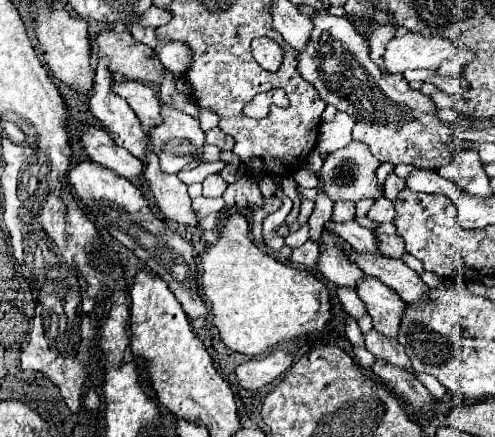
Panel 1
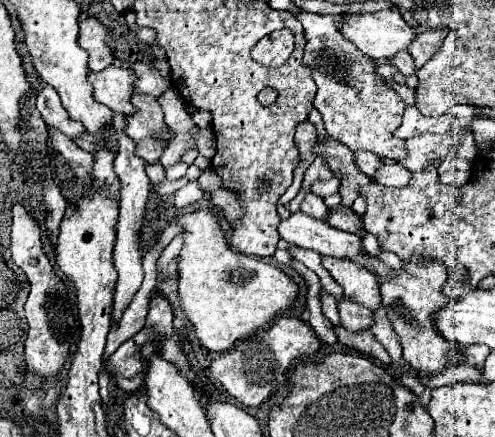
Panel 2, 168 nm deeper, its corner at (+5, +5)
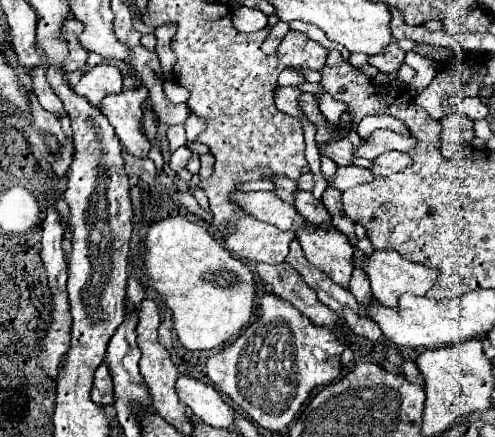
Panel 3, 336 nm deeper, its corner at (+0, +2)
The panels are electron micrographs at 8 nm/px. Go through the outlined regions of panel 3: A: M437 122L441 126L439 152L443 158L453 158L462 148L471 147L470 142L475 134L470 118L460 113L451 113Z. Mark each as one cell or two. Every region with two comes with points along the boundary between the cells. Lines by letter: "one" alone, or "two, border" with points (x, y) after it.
A: one

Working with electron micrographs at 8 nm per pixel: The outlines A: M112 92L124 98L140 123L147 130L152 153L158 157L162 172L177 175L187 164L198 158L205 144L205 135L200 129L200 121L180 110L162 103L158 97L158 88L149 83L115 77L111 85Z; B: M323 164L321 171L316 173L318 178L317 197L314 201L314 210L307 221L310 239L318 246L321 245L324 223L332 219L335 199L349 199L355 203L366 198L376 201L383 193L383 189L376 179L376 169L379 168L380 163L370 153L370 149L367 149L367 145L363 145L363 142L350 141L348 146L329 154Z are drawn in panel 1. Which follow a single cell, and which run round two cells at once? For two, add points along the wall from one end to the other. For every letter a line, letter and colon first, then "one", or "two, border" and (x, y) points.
A: two, border (161, 104), (159, 109), (161, 121), (147, 130)
B: two, border (321, 171), (320, 177), (324, 184), (324, 191), (333, 201)

